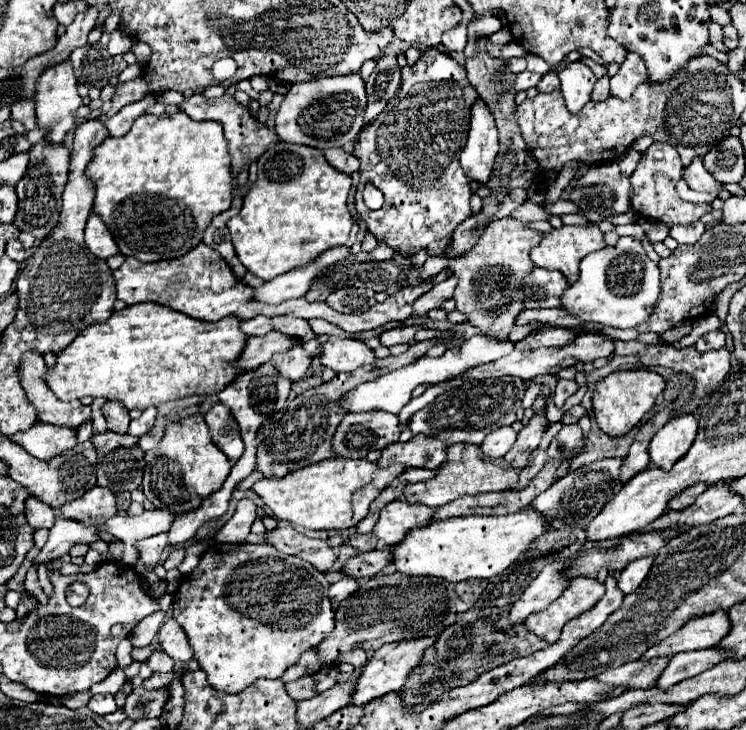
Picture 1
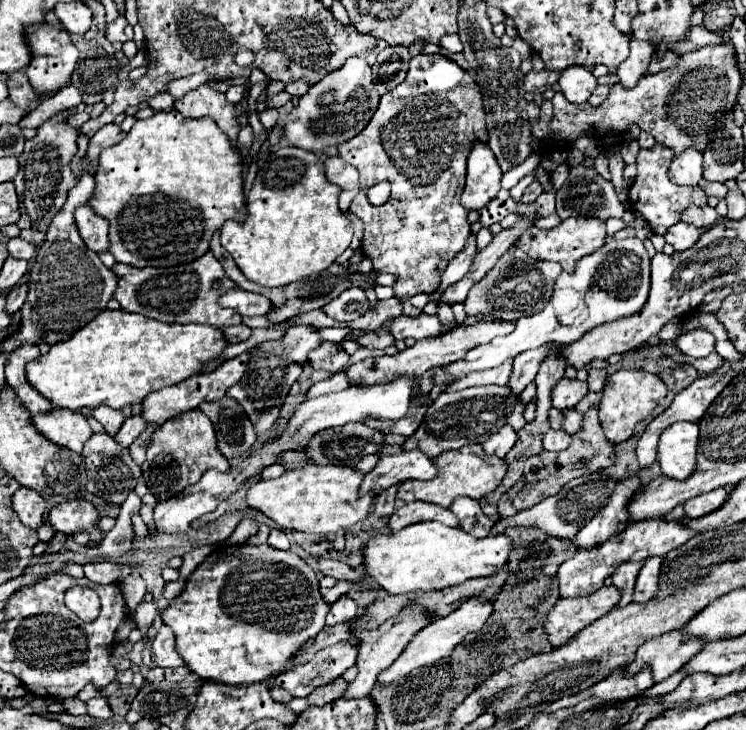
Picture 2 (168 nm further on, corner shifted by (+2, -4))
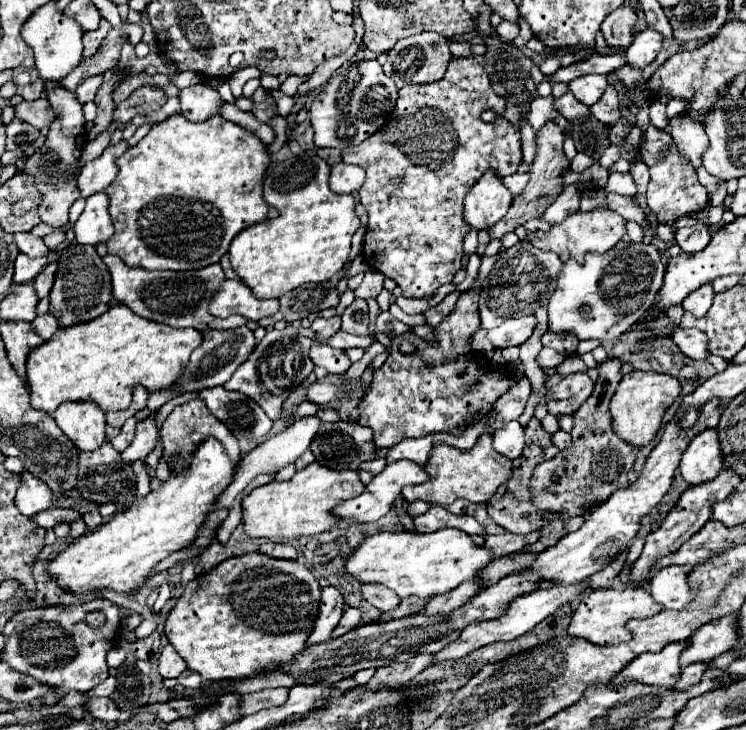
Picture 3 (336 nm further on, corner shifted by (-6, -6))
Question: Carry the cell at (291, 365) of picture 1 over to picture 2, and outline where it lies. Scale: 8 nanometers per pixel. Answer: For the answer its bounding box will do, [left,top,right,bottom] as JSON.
[283,326,321,364]

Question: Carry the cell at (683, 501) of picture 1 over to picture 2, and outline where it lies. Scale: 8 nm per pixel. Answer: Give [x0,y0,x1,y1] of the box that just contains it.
[685,488,729,518]

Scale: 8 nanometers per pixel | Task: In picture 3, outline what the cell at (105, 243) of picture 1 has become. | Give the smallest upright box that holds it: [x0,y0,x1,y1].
[75,192,113,244]

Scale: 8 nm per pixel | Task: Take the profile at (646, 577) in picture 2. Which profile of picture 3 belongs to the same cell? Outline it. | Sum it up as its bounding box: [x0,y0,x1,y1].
[649,566,697,608]

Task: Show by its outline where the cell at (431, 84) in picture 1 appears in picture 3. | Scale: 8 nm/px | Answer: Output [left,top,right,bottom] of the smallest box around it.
[341,58,523,298]

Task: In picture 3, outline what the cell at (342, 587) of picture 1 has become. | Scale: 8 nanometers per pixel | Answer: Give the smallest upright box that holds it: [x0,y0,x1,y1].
[333,608,361,638]

